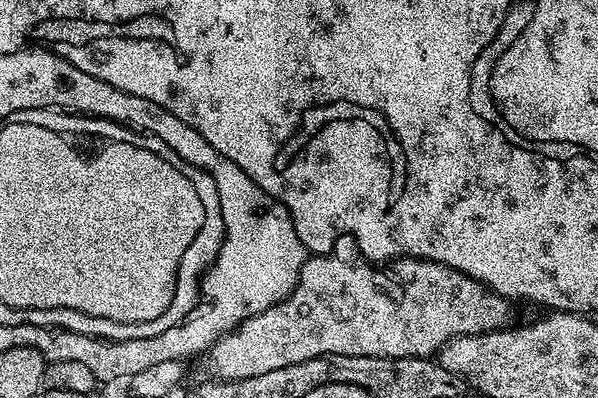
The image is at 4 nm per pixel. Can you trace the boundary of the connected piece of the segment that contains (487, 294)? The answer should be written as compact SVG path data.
M309 255L306 256L303 267L299 271L297 285L277 304L272 305L267 311L259 315L249 317L240 325L232 328L227 333L221 334L207 350L209 357L209 369L214 378L223 381L242 381L251 379L251 375L264 375L266 371L276 371L278 367L287 367L291 363L304 363L306 359L315 359L319 355L375 355L376 357L433 357L440 354L447 342L463 335L479 335L490 333L496 329L504 329L510 324L510 302L501 297L495 291L491 291L483 282L476 281L460 273L458 269L452 269L446 265L440 265L434 261L424 261L418 257L399 257L396 261L390 261L384 267L378 267L364 259L357 261L344 261L338 255Z

